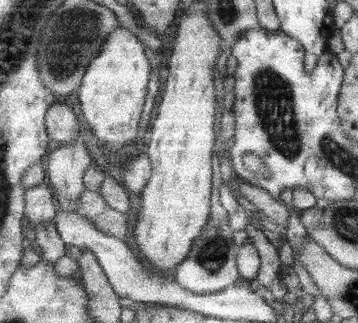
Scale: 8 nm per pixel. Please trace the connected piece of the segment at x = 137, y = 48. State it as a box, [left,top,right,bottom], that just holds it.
[79,25,152,157]

